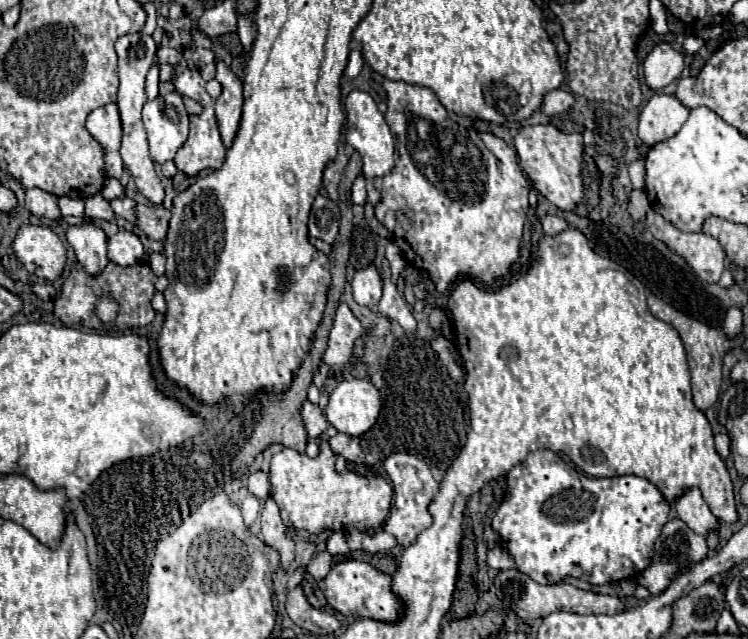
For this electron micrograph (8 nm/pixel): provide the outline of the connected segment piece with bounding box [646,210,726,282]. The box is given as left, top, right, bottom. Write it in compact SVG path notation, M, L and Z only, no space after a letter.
M648 210L646 224L650 232L668 244L676 254L684 256L694 272L706 282L718 282L726 264L726 254L720 242L704 232L682 232L672 222L664 220L658 212Z

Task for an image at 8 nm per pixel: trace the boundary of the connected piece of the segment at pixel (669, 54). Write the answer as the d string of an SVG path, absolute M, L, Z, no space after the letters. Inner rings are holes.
M660 42L644 60L644 78L652 90L660 90L678 80L684 68L684 54L674 50L672 44Z

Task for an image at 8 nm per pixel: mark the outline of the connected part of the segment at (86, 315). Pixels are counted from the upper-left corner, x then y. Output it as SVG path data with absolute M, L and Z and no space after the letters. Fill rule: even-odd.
M110 262L106 266L106 270L98 278L86 276L80 270L80 266L76 264L76 268L70 272L70 276L66 278L66 282L62 286L58 300L55 300L54 316L64 326L84 324L84 326L92 326L92 328L102 328L102 322L110 324L114 318L116 318L114 324L118 328L142 328L142 326L148 326L154 320L154 310L150 306L150 300L152 300L152 296L156 292L154 290L154 280L156 280L156 274L150 270L148 264L142 264L142 262L134 264L132 268L120 268L120 266ZM106 296L112 296L118 304L114 300L106 298Z

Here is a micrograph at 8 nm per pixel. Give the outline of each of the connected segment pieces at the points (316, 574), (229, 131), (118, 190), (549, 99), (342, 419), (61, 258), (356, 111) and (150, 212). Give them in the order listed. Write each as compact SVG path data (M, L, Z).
M323 551L307 566L307 571L315 581L325 578L330 571L333 557Z
M224 62L216 64L216 80L224 86L222 96L216 100L216 120L220 126L222 142L226 148L230 148L242 120L242 82L230 72Z
M106 178L104 188L102 188L100 194L102 194L102 196L112 196L112 198L124 198L124 196L126 196L126 194L124 194L124 186L122 186L120 180L116 180L116 178Z
M558 88L558 90L548 92L548 96L544 96L542 112L544 112L544 114L548 114L548 116L563 114L566 110L570 110L570 106L572 106L572 104L574 104L574 94L572 94L570 90Z
M346 378L330 392L326 420L342 434L360 436L372 428L380 412L380 394L370 380Z
M22 226L14 240L14 252L22 266L44 280L56 280L66 266L66 248L62 240L44 226Z
M352 90L344 100L344 108L346 108L346 142L356 152L360 152L364 162L362 174L366 176L366 180L372 180L372 176L386 176L394 166L394 136L384 120L384 114L378 110L372 96L362 90Z
M134 206L136 214L136 226L150 238L150 240L164 240L168 232L168 222L172 218L172 212L164 206Z

